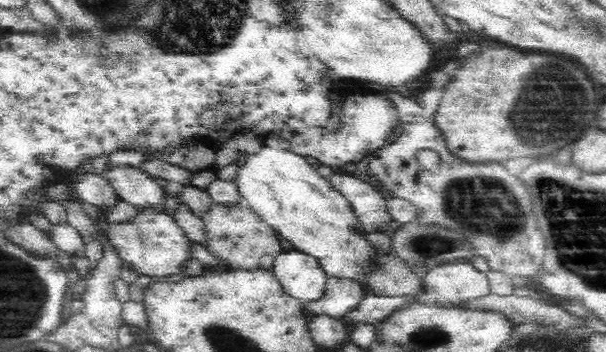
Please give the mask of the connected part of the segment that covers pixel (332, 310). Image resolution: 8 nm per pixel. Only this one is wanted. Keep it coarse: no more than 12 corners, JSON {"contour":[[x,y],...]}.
{"contour":[[328,278],[321,298],[302,301],[301,313],[339,317],[368,294]]}

